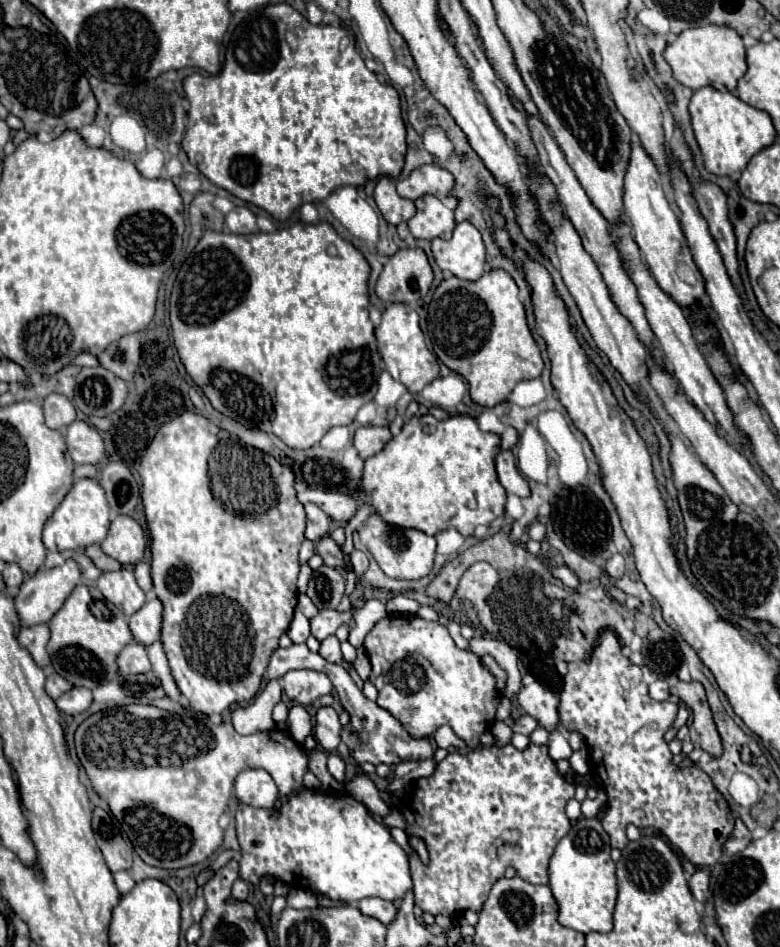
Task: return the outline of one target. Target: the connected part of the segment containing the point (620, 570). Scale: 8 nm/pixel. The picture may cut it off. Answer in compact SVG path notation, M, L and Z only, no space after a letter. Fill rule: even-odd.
M620 553L612 555L608 561L606 561L606 571L612 579L620 579L624 575L624 557Z

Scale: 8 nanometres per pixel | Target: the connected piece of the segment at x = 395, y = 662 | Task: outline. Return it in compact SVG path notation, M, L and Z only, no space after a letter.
M388 615L372 627L364 639L364 647L372 665L370 683L378 689L376 703L390 711L412 737L432 737L438 727L450 725L470 749L480 745L480 735L494 723L500 691L496 689L496 679L484 669L480 657L472 651L460 651L446 627L418 615Z

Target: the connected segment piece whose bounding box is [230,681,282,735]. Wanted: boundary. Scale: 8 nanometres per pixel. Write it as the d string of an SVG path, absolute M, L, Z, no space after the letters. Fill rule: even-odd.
M270 681L264 691L256 695L254 701L248 703L248 707L234 705L234 711L230 707L230 719L238 733L250 735L258 731L272 731L276 729L276 723L272 719L272 709L282 697L282 687L278 681Z

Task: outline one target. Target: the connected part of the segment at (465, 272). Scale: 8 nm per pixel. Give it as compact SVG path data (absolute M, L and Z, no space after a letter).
M468 221L456 225L452 239L434 239L432 253L438 267L458 279L476 281L484 273L484 243L478 229Z

